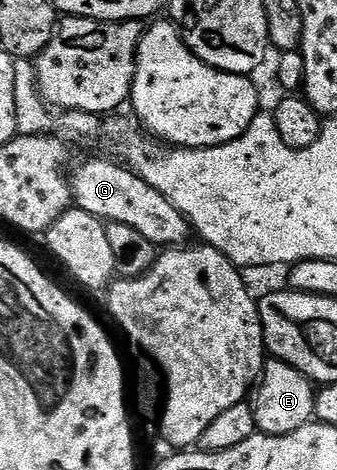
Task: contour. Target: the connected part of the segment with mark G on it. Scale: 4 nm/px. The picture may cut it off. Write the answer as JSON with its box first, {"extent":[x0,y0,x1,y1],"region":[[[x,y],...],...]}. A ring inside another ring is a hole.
{"extent":[71,160,191,245],"region":[[[89,160],[71,172],[74,205],[100,220],[132,226],[152,244],[184,245],[188,241],[185,239],[191,236],[188,220],[179,214],[179,210],[175,210],[171,202],[167,202],[167,198],[163,198],[163,194],[159,194],[159,190],[155,190],[155,186],[147,186],[141,176],[136,176],[128,166],[114,160]]]}

